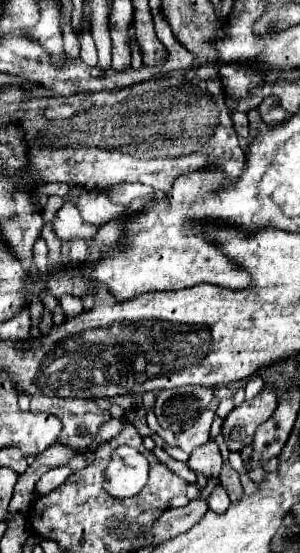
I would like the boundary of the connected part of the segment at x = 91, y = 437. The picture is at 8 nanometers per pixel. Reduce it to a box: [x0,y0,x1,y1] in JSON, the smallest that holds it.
[30,396,112,450]

